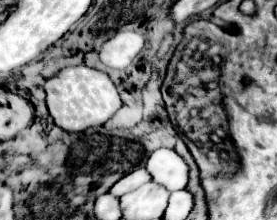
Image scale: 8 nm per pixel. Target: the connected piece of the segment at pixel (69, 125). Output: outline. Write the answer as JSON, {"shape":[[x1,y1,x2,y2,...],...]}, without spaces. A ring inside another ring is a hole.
{"shape":[[78,65,78,67,66,67,58,75,50,77,44,85,46,89,46,105,54,119,54,123,70,133,80,133,96,125,104,125,120,107,120,95,110,81,110,77,98,69]]}

